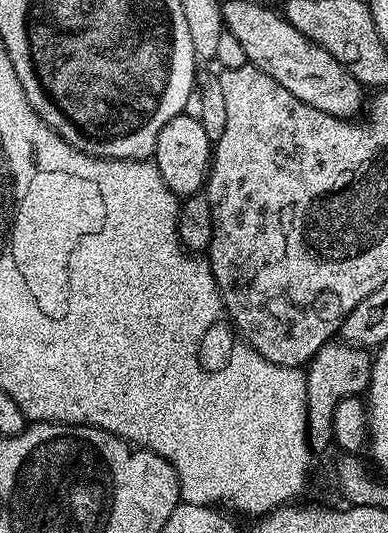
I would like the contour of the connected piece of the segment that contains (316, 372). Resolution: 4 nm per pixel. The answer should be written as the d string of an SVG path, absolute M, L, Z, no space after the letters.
M341 340L325 342L305 367L306 432L311 451L326 450L334 442L333 416L342 400L365 395L370 388L372 354L369 349L353 346Z

